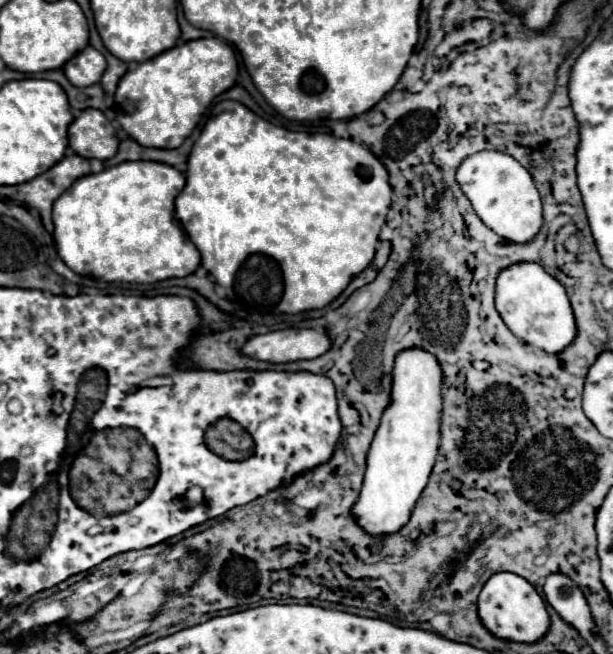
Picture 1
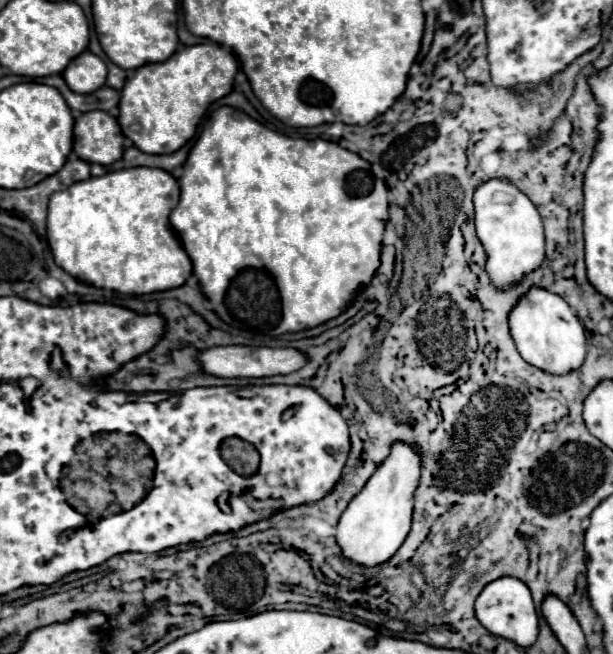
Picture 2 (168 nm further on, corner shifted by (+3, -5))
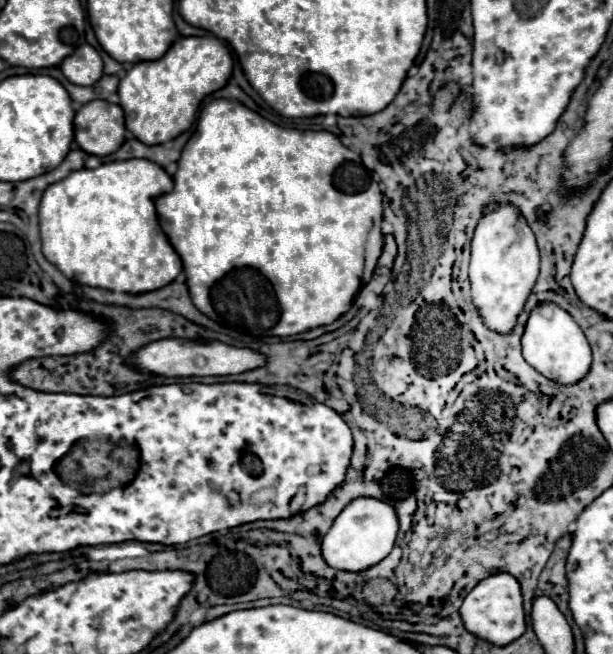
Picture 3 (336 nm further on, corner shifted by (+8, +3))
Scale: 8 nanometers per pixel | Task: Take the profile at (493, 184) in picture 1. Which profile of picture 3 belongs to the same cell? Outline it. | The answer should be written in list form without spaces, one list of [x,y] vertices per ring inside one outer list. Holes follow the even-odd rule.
[[[511,203],[489,205],[479,219],[471,243],[471,295],[485,325],[497,333],[509,333],[521,313],[539,275],[537,239],[525,217]]]

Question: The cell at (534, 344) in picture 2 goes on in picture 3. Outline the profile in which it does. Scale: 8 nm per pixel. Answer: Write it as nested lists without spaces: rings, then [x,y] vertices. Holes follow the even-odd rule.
[[[539,303],[531,309],[521,337],[521,349],[529,365],[533,365],[547,379],[559,383],[577,383],[585,377],[591,365],[591,347],[581,327],[565,309],[557,307],[557,303]]]

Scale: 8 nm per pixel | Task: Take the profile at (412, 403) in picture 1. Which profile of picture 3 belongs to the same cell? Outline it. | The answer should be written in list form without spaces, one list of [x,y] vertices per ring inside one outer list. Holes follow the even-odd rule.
[[[357,497],[353,503],[349,503],[333,521],[329,533],[323,537],[323,559],[327,565],[343,571],[363,571],[381,559],[385,559],[395,543],[399,531],[399,519],[397,509],[381,499],[369,499],[369,497]]]

